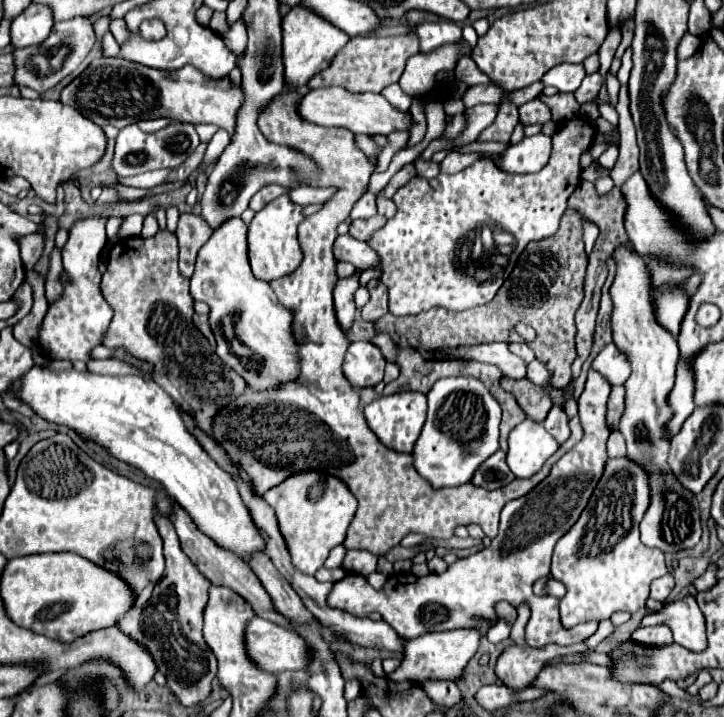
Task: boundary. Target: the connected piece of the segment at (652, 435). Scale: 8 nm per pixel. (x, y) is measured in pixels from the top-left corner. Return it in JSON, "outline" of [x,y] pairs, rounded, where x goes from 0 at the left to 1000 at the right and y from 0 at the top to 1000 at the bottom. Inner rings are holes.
{"outline":[[[854,343],[848,363],[854,368],[851,388],[843,402],[845,413],[845,471],[856,488],[870,499],[873,522],[865,530],[865,572],[856,583],[854,600],[862,605],[867,619],[867,639],[887,647],[898,658],[898,683],[901,700],[895,717],[884,728],[887,756],[898,764],[912,764],[920,773],[931,773],[945,764],[964,759],[970,748],[967,711],[959,689],[939,678],[925,650],[920,647],[923,616],[914,611],[917,589],[928,580],[928,572],[920,563],[923,547],[931,538],[934,505],[936,505],[936,480],[912,449],[906,449],[906,424],[901,413],[901,382],[892,365],[865,343]]]}

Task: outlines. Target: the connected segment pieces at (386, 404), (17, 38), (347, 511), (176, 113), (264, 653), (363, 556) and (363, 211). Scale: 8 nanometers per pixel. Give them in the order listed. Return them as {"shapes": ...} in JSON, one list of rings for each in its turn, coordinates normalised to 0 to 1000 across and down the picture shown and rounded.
{"shapes":[[[[555,547],[533,555],[519,555],[514,563],[503,569],[503,583],[511,600],[533,625],[547,630],[569,630],[572,616],[588,586],[588,552],[577,547]]],[[[41,6],[28,22],[17,28],[14,53],[17,67],[36,67],[61,59],[72,42],[72,17],[66,8]]],[[[439,658],[406,661],[387,678],[373,681],[362,695],[381,714],[387,745],[395,753],[403,789],[425,803],[434,803],[434,798],[453,778],[453,770],[475,756],[478,736],[494,703],[483,683],[467,667],[448,664]]],[[[135,81],[83,128],[83,142],[99,148],[102,153],[108,153],[113,162],[119,162],[135,176],[155,173],[160,179],[171,179],[188,167],[238,165],[246,170],[265,170],[265,173],[298,173],[320,187],[326,176],[326,156],[334,145],[334,126],[320,123],[315,109],[304,112],[285,109],[279,100],[273,100],[268,92],[260,89],[249,98],[215,98],[171,81]]],[[[351,859],[343,870],[340,901],[345,918],[362,934],[376,940],[392,934],[417,934],[420,915],[425,918],[425,901],[420,901],[420,890],[409,890],[409,884],[359,859]]],[[[481,767],[481,773],[475,775],[475,784],[472,784],[472,792],[478,798],[492,798],[492,801],[508,803],[519,795],[519,787],[522,787],[522,778],[517,773],[503,770],[503,767]]],[[[506,269],[492,282],[492,287],[483,293],[483,304],[512,304],[521,298],[521,269]]]]}

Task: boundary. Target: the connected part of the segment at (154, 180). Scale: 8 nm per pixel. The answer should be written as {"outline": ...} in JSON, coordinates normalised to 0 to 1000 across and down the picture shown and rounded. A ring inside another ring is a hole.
{"outline":[[[227,234],[227,237],[218,237],[218,240],[202,240],[202,243],[193,243],[193,245],[163,247],[162,252],[166,257],[177,257],[177,261],[210,262],[210,259],[215,259],[215,257],[229,254],[229,248],[232,248],[240,237],[243,237],[243,234]]]}

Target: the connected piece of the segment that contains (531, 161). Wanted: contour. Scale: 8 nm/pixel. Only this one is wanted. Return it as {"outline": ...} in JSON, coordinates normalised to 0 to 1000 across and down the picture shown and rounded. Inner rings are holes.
{"outline":[[[740,187],[732,192],[721,192],[715,201],[707,201],[693,215],[693,223],[685,229],[707,243],[743,240],[749,237],[751,229],[757,229],[760,212],[762,212],[762,192]]]}

